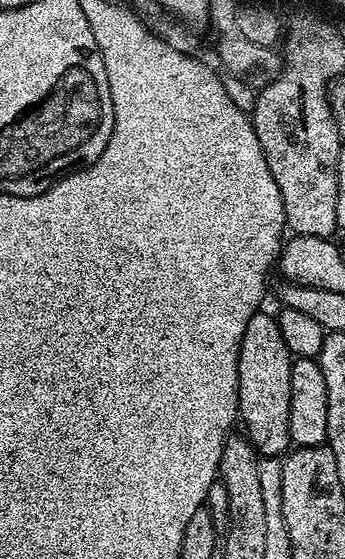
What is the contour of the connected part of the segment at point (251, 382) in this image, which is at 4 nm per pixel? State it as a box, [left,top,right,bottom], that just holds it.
[238,311,292,458]

